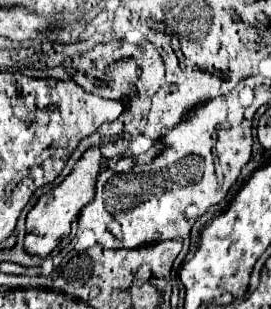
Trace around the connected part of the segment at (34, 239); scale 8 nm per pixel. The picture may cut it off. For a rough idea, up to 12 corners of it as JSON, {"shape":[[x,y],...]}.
{"shape":[[98,147],[88,149],[26,217],[24,251],[48,257],[94,199]]}

